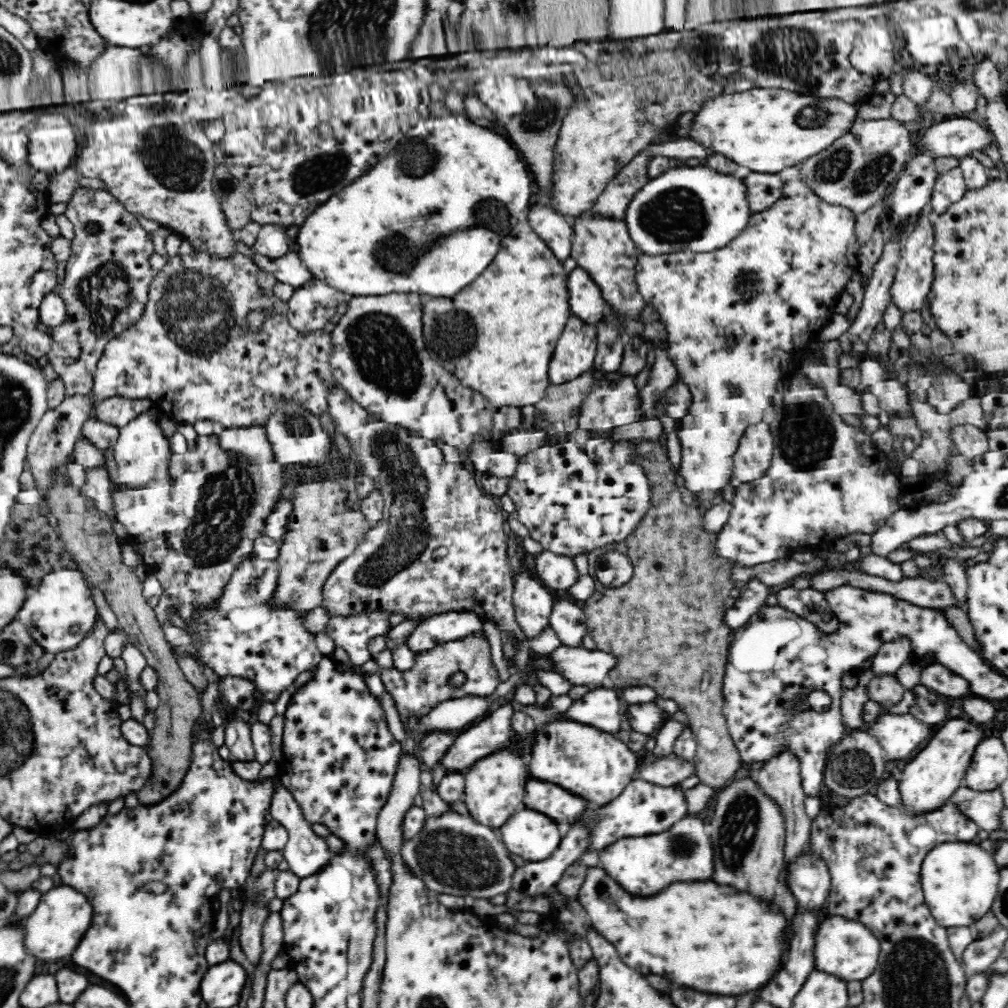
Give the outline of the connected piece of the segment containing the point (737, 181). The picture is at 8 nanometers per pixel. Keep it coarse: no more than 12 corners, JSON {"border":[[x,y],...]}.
{"border":[[708,166],[649,178],[623,219],[644,255],[721,250],[754,213]]}

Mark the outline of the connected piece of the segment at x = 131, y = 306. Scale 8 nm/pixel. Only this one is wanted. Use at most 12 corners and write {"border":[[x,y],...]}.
{"border":[[106,189],[63,214],[66,318],[44,356],[66,396],[144,314],[151,236]]}

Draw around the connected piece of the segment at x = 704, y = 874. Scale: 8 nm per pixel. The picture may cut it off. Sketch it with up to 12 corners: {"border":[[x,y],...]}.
{"border":[[690,814],[599,856],[632,896],[714,878],[707,825]]}

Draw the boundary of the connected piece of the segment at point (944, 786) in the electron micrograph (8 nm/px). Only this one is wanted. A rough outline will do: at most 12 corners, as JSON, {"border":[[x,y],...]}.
{"border":[[950,720],[898,778],[899,809],[922,816],[964,785],[983,726]]}

